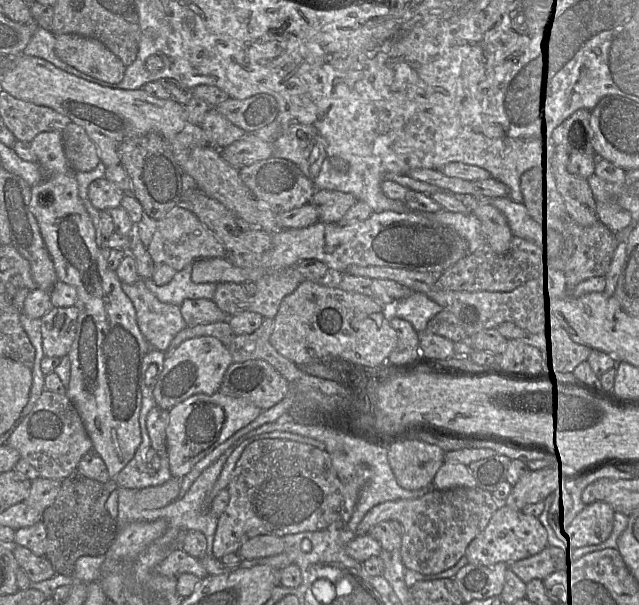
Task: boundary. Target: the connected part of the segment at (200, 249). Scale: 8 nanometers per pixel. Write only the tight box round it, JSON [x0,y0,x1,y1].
[147,206,229,271]

